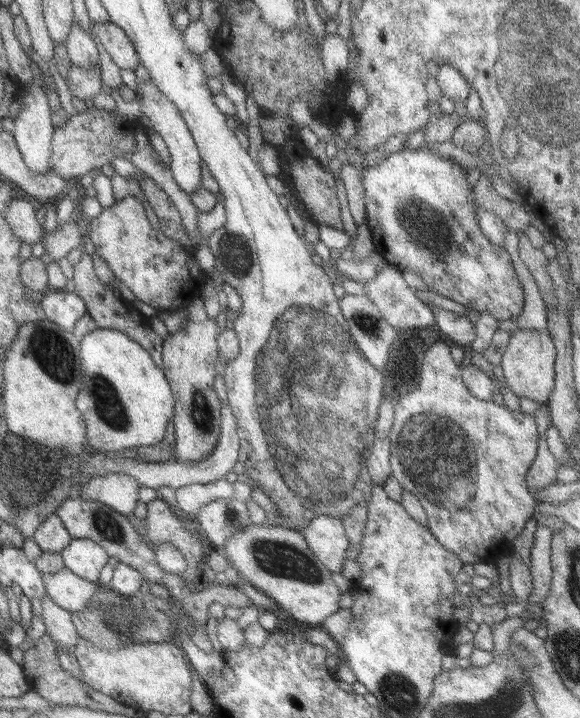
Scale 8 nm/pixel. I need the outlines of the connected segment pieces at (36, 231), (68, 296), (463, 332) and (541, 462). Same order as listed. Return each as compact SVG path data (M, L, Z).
M12 199L5 208L4 220L9 230L25 244L40 242L45 232L37 223L34 210L25 200Z
M47 290L43 299L38 302L45 314L45 319L66 331L70 331L75 321L86 313L83 300L73 292L69 293L65 290Z
M427 304L433 312L435 326L441 332L443 340L454 346L465 347L474 338L474 326L467 317L456 315L455 313Z
M538 436L535 459L529 464L525 482L533 499L537 500L537 491L555 481L559 461L547 450L545 436Z

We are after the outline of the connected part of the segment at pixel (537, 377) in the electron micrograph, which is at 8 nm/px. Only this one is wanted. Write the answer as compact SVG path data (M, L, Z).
M546 329L511 331L499 365L505 386L515 396L537 403L546 403L551 394L554 373L554 344Z

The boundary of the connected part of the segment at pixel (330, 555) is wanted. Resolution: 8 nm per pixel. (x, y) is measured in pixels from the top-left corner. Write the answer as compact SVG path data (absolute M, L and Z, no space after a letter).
M315 515L300 533L310 552L329 572L341 572L345 551L350 546L340 519L327 515Z

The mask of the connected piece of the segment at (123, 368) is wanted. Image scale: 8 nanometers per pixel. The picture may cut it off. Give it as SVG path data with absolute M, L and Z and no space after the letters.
M109 328L91 330L78 342L81 388L75 406L85 422L86 440L109 452L161 441L173 416L174 398L149 353L121 331Z

